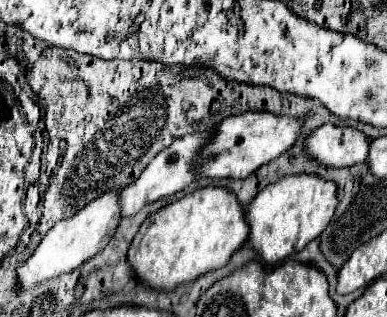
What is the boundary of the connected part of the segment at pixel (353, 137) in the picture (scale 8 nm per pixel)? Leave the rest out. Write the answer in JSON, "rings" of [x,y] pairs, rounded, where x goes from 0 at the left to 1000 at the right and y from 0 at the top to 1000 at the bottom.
{"rings":[[[829,394],[793,432],[793,476],[809,502],[850,527],[907,527],[948,508],[959,445],[912,401]]]}

